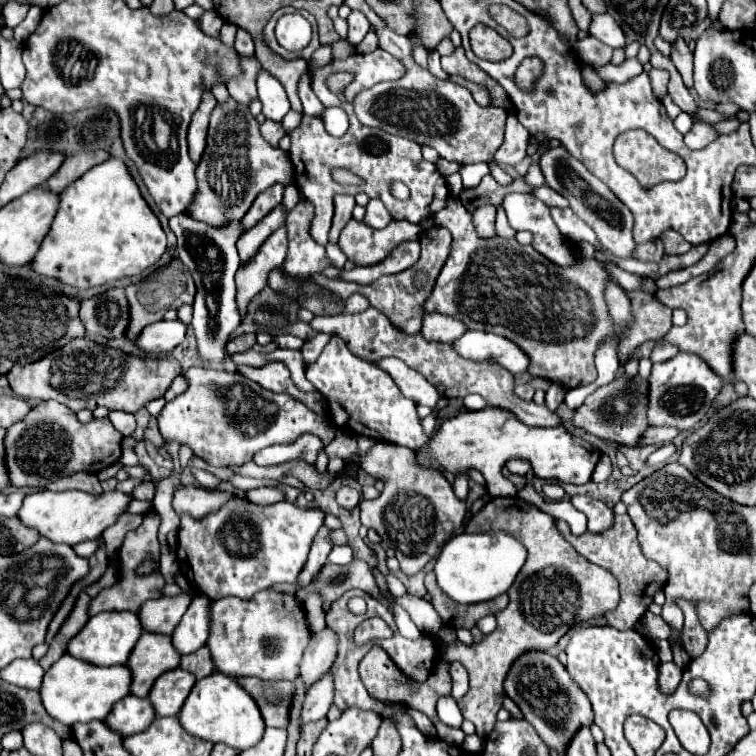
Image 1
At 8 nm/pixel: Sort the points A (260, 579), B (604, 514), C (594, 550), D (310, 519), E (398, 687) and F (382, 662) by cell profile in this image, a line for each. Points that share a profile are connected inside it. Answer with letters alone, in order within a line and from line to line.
A D
B
C
E F

